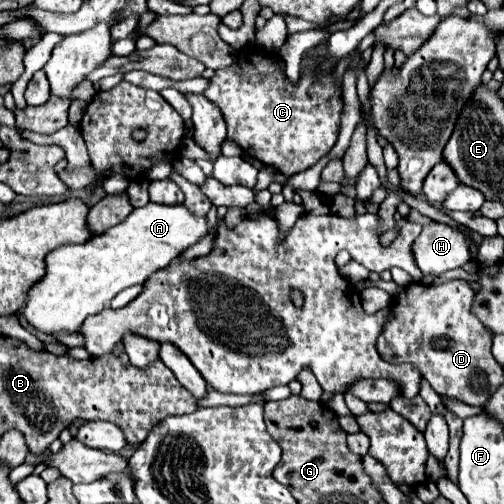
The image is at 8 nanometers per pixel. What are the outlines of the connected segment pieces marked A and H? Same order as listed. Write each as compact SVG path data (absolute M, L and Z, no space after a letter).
M148 202L142 208L134 208L126 220L108 228L104 234L98 234L84 244L54 248L46 256L44 278L34 284L28 294L24 316L34 328L48 336L60 330L78 332L82 322L108 308L118 292L134 284L144 284L152 272L166 268L208 232L210 226L206 216L196 216L184 204L166 206Z
M448 224L424 226L412 250L422 274L440 276L470 260L470 242L466 234Z

